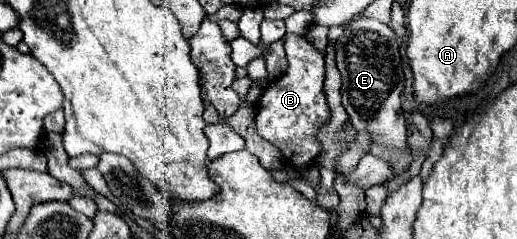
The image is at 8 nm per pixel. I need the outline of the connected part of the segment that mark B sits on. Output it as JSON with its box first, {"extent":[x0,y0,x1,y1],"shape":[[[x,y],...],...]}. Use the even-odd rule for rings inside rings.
{"extent":[256,35,330,169],"shape":[[[288,35],[284,49],[288,71],[280,79],[268,83],[262,97],[258,99],[256,129],[266,141],[282,151],[288,165],[292,165],[294,169],[306,169],[318,155],[318,143],[314,137],[316,129],[330,117],[330,109],[326,105],[326,95],[322,89],[324,55],[310,41],[306,41],[306,37],[300,35]]]}

